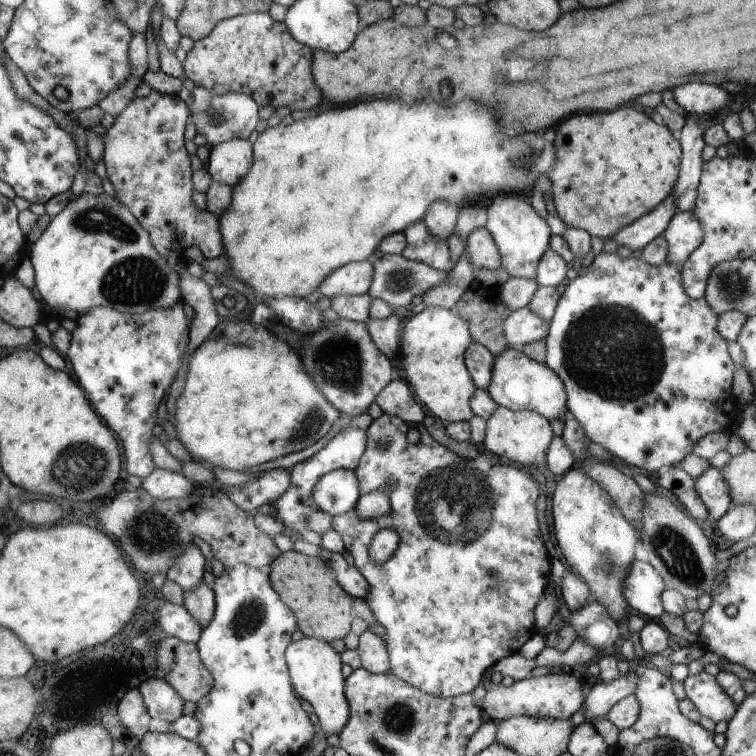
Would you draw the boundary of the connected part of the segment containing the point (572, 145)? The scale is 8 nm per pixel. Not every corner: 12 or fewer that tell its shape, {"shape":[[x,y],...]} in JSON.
{"shape":[[634,108],[558,126],[562,222],[612,236],[680,179],[680,142]]}

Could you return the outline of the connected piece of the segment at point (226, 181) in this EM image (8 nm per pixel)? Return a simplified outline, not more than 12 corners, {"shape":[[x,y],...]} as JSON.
{"shape":[[228,140],[209,147],[211,181],[234,187],[248,176],[252,144]]}

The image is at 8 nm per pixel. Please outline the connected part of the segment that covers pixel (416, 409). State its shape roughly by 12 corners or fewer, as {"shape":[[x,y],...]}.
{"shape":[[404,379],[374,400],[383,413],[421,424],[427,417]]}

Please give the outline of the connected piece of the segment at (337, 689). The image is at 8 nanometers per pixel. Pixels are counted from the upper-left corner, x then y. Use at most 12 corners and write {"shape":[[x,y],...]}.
{"shape":[[304,637],[285,652],[294,692],[326,737],[349,723],[340,654]]}

